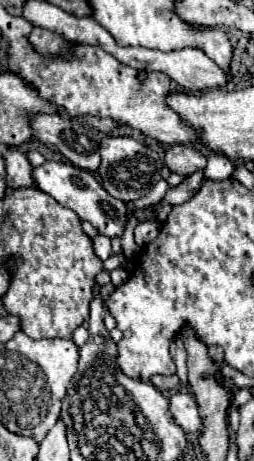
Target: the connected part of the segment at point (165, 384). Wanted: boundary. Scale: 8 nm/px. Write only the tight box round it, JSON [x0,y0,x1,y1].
[150,375,178,391]

